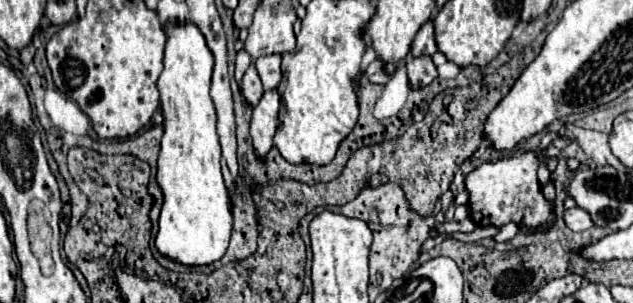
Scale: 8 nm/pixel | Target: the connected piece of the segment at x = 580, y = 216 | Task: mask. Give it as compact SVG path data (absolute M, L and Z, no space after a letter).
M570 208L564 212L564 222L570 230L576 230L576 232L582 232L582 230L588 230L592 228L592 220L590 216L582 210L582 208Z

